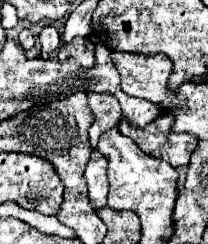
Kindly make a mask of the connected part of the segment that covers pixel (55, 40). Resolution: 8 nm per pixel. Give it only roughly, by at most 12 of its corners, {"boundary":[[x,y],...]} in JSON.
{"boundary":[[53,24],[39,32],[43,52],[57,50],[59,30]]}

